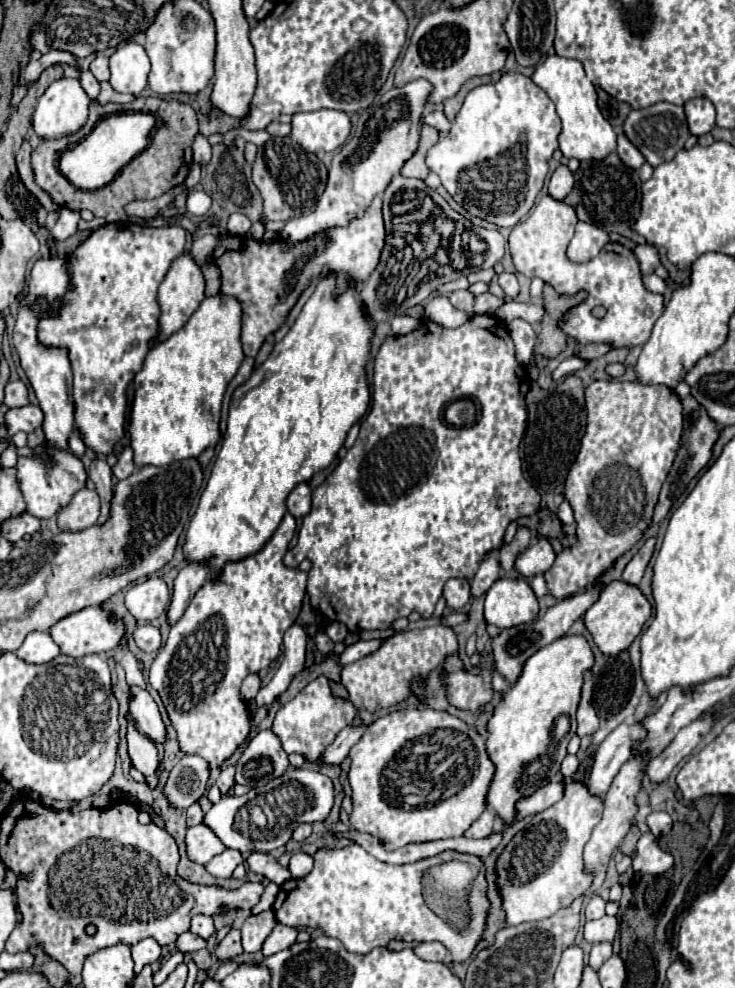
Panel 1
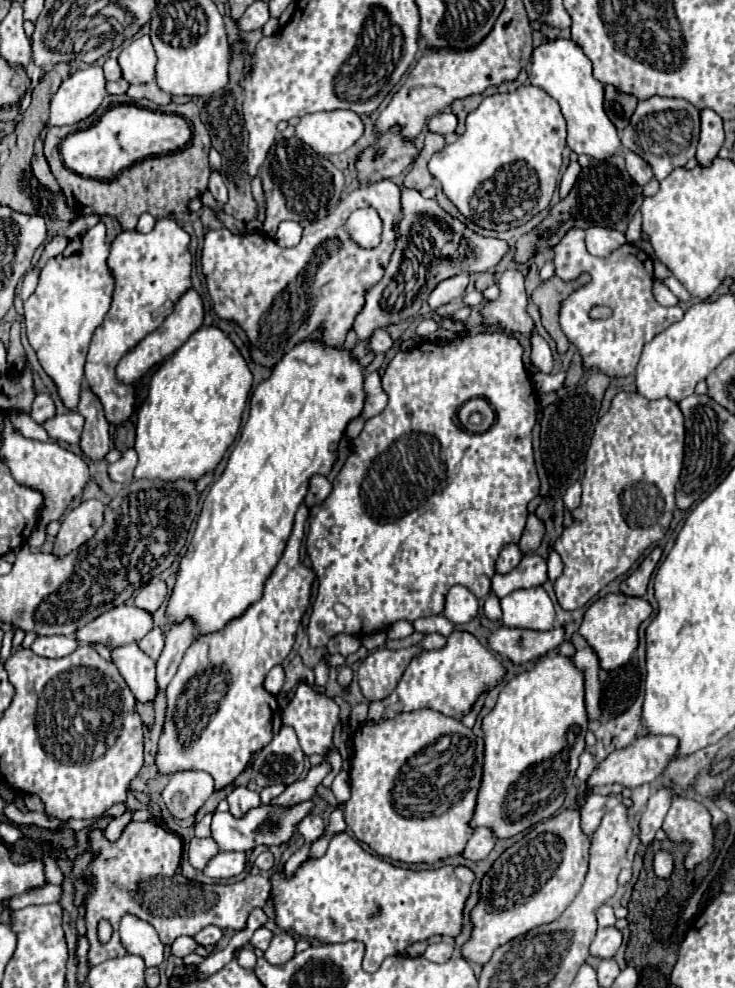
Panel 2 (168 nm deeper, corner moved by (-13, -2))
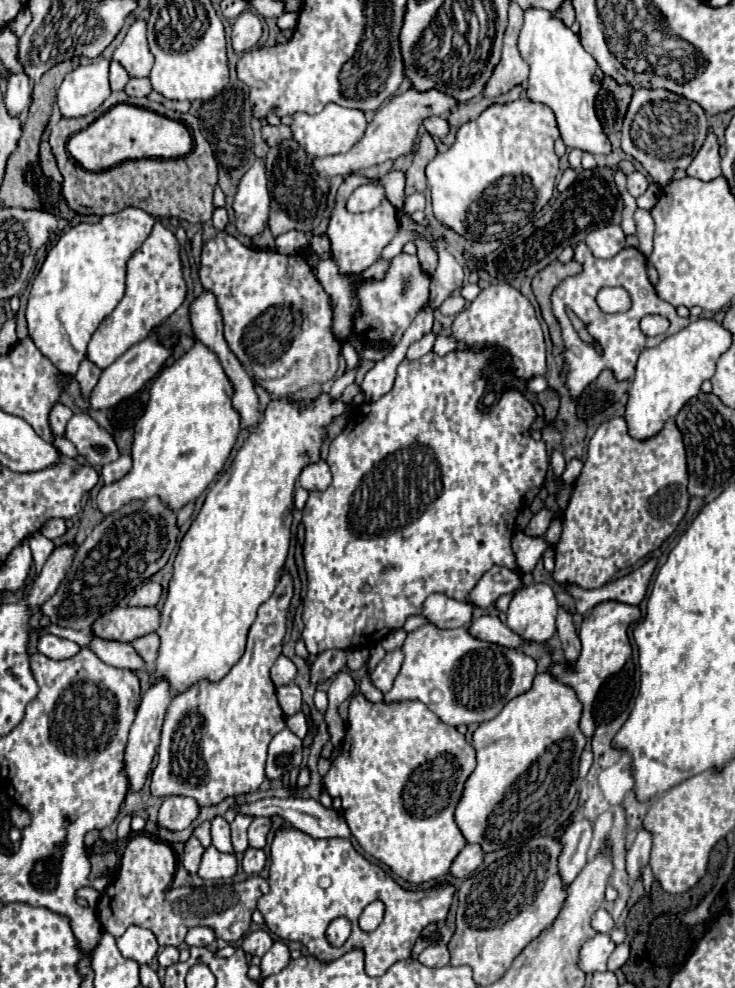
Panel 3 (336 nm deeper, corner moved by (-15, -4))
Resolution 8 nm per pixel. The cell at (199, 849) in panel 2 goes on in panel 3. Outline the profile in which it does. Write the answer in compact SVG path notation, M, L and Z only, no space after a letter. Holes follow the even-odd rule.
M192 836L192 838L186 842L184 854L182 854L182 864L184 864L184 868L186 868L190 874L198 872L198 868L200 868L200 856L204 854L204 850L206 850L206 848L196 840L196 836Z

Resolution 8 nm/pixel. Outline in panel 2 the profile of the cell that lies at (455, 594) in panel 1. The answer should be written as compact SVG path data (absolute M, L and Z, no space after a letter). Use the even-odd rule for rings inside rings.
M452 586L444 598L442 614L454 624L466 624L478 614L478 600L464 586Z

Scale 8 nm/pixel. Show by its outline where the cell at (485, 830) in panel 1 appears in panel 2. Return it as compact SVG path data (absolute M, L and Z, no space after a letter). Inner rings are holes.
M478 828L478 830L474 830L472 838L468 840L462 856L472 862L484 860L490 854L490 850L494 848L494 842L496 842L496 838L494 838L494 834L490 834L490 830Z

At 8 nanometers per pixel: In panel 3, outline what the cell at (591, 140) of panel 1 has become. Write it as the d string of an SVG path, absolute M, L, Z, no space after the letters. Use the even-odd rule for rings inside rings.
M530 8L524 12L524 26L518 38L518 50L530 66L528 98L542 102L556 114L558 130L568 148L578 148L594 156L612 152L612 144L596 116L596 96L602 84L602 70L598 62L584 50L580 38L564 26L560 18L546 10Z

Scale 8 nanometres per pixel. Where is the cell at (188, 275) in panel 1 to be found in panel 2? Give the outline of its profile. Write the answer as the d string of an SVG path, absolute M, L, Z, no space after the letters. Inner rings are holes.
M188 290L180 300L178 304L174 306L174 312L162 322L160 328L156 328L154 332L150 332L146 338L142 338L132 350L128 350L124 354L124 358L118 362L116 366L116 378L124 384L136 384L152 366L158 366L160 362L164 362L168 356L174 354L174 350L178 350L188 338L192 332L196 332L200 328L204 320L204 306L202 306L202 298L194 292L194 290Z

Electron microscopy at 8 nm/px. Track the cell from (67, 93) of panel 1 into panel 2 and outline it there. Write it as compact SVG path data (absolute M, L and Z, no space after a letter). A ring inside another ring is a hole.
M88 66L66 78L50 102L50 126L76 124L102 104L106 96L102 66Z

